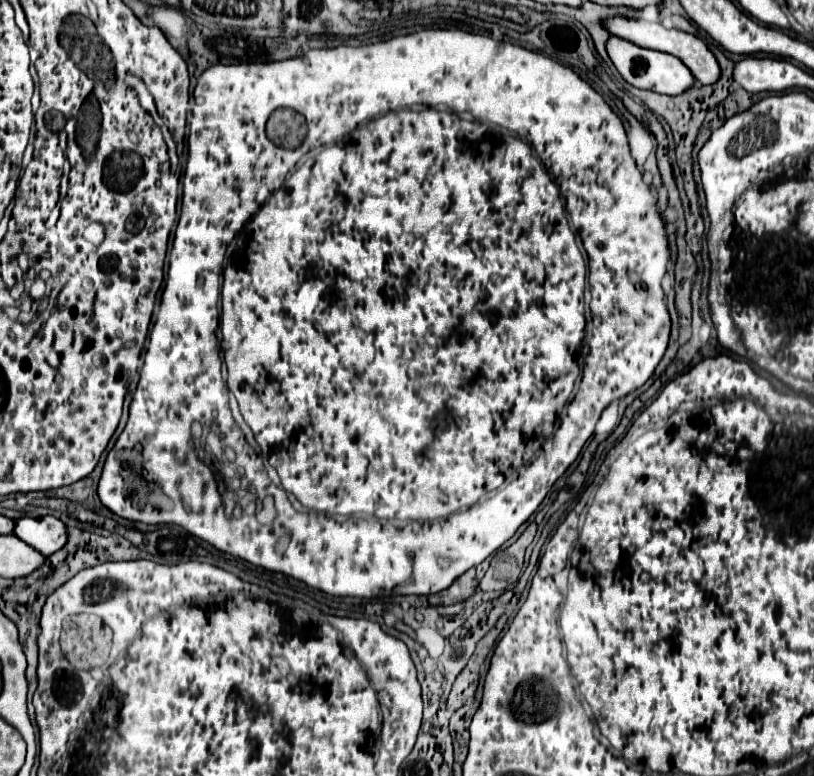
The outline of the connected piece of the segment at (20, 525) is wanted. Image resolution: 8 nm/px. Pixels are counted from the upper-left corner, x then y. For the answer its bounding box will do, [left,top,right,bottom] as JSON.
[14,516,68,556]

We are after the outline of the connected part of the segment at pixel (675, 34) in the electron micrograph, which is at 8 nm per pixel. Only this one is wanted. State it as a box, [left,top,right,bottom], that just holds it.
[606,18,720,84]

